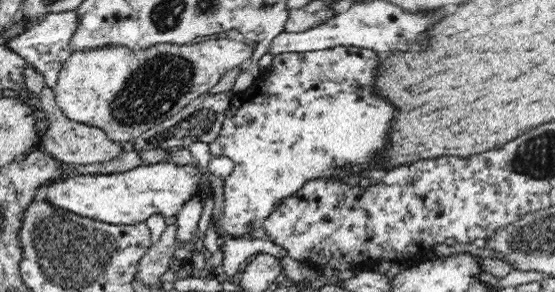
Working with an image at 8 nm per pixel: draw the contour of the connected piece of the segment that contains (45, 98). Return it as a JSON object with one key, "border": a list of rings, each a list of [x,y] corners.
{"border":[[[45,85],[42,88],[37,97],[37,103],[41,108],[41,114],[48,121],[46,123],[48,129],[39,131],[39,141],[46,153],[66,166],[99,164],[114,159],[124,152],[121,143],[108,139],[100,128],[77,123],[66,117],[55,103],[53,88],[50,86]]]}

